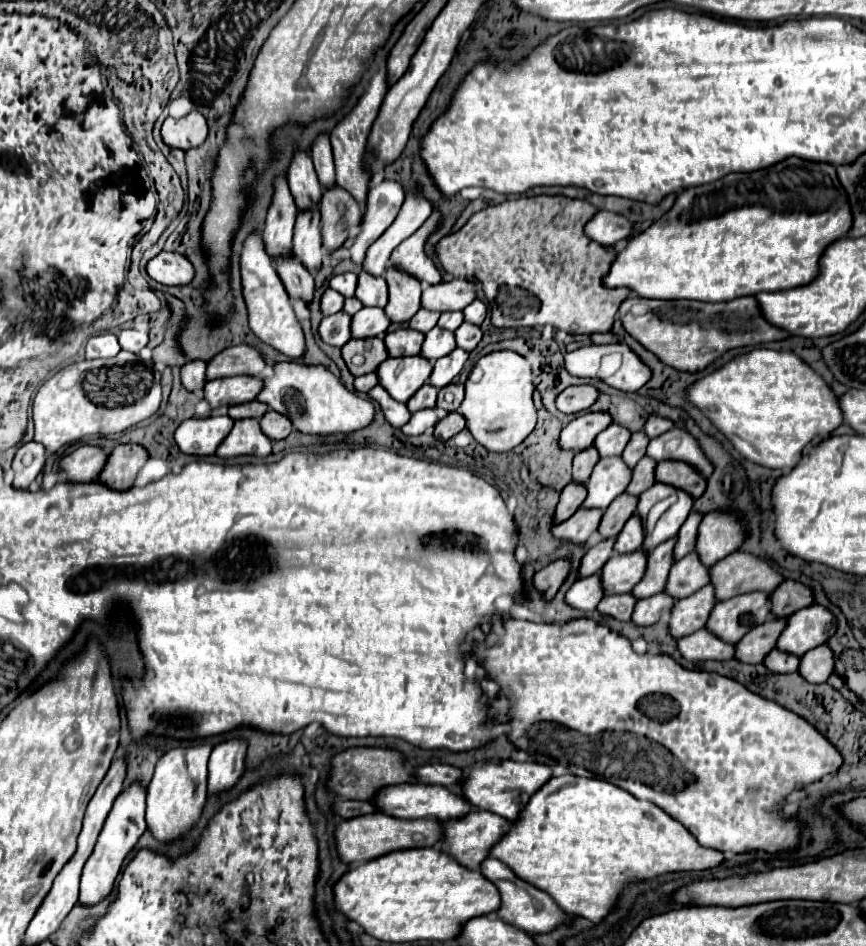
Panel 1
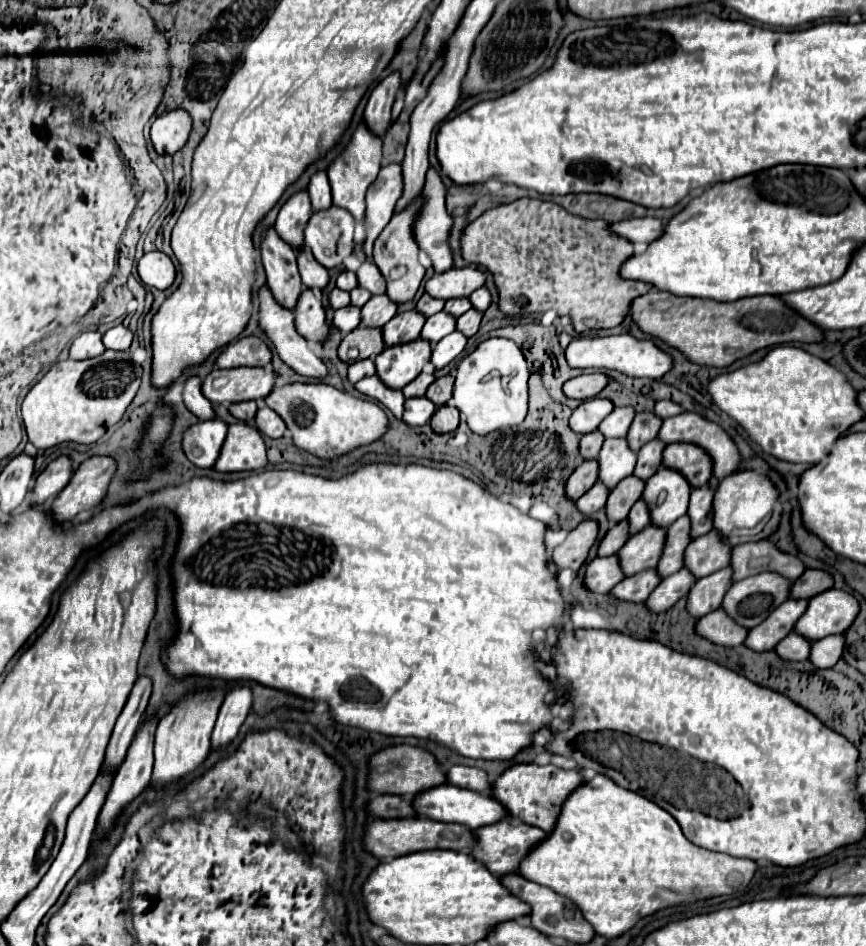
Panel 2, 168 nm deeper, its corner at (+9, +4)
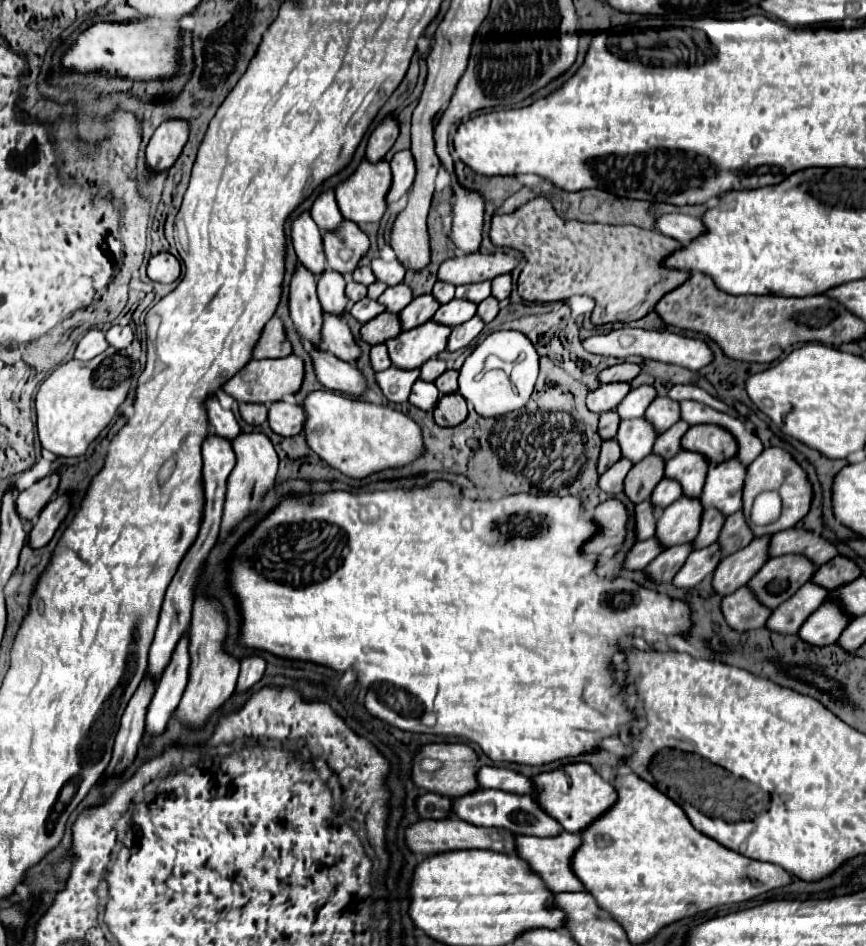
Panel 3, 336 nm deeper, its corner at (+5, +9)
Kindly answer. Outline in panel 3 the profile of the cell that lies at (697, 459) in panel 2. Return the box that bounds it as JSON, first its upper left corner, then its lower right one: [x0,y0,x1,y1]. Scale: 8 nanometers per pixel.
[682,425,736,465]

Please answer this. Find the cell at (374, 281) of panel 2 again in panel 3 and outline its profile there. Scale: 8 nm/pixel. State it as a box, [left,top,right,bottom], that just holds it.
[370,257,406,285]

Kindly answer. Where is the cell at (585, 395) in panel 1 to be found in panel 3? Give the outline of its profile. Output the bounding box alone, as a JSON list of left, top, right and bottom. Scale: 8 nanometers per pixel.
[598,363,640,383]

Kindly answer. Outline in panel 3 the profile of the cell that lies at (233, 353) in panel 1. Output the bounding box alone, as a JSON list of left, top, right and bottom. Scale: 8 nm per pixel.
[252,317,292,359]

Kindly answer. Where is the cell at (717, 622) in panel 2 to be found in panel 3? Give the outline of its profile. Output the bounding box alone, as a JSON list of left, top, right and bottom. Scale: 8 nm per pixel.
[722,587,770,631]

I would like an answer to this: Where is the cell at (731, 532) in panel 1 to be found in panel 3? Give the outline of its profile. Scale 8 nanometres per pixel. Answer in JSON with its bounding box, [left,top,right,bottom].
[742,447,812,537]

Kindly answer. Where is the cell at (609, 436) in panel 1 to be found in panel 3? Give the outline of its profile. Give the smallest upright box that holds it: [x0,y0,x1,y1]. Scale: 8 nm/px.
[616,385,656,419]

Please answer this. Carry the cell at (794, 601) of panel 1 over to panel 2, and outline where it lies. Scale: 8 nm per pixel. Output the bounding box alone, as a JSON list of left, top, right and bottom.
[792,570,834,598]

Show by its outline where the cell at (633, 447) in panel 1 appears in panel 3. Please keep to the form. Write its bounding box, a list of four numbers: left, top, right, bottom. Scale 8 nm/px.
[646,397,680,435]

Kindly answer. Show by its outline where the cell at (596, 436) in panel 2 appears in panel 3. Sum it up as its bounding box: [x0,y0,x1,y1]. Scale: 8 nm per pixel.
[598,411,620,441]

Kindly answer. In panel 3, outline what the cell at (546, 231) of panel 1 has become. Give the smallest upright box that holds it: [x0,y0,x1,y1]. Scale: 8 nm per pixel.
[490,197,690,323]

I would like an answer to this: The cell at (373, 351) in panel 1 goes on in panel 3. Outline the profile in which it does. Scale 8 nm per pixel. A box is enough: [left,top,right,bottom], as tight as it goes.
[360,313,400,345]

